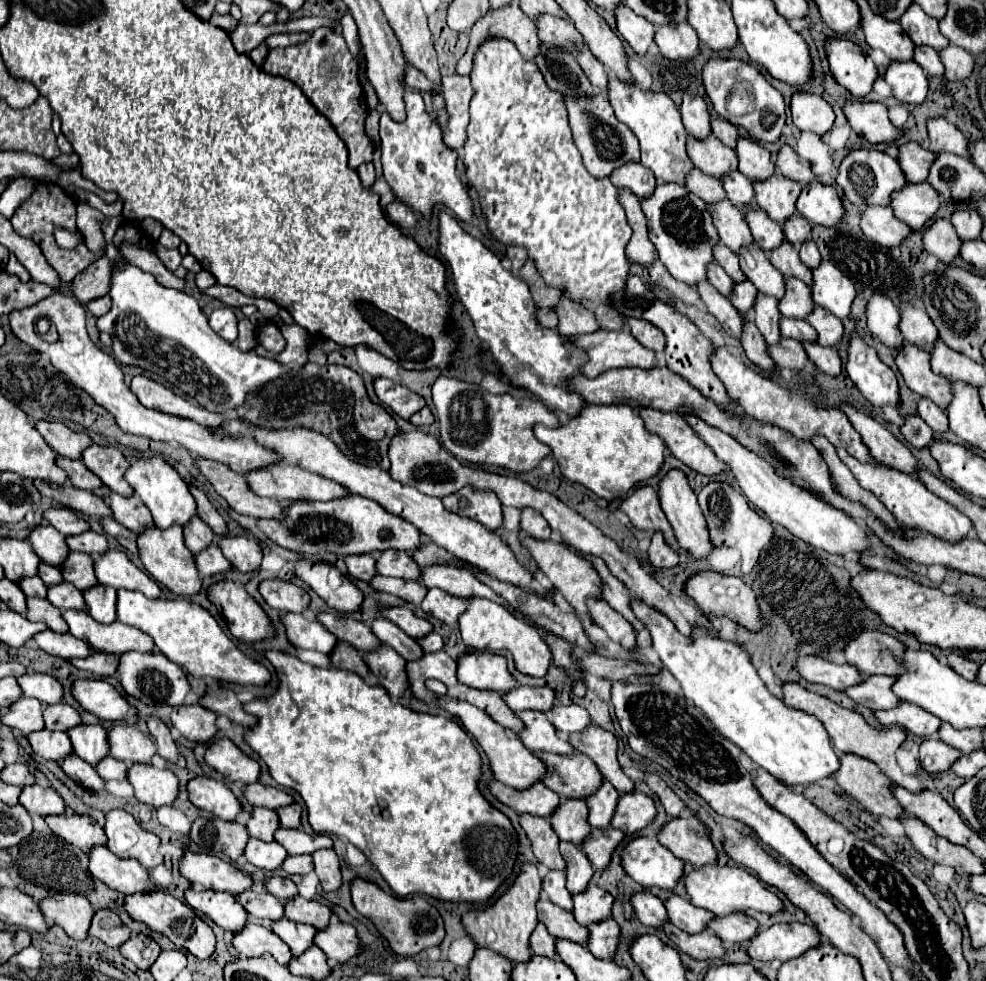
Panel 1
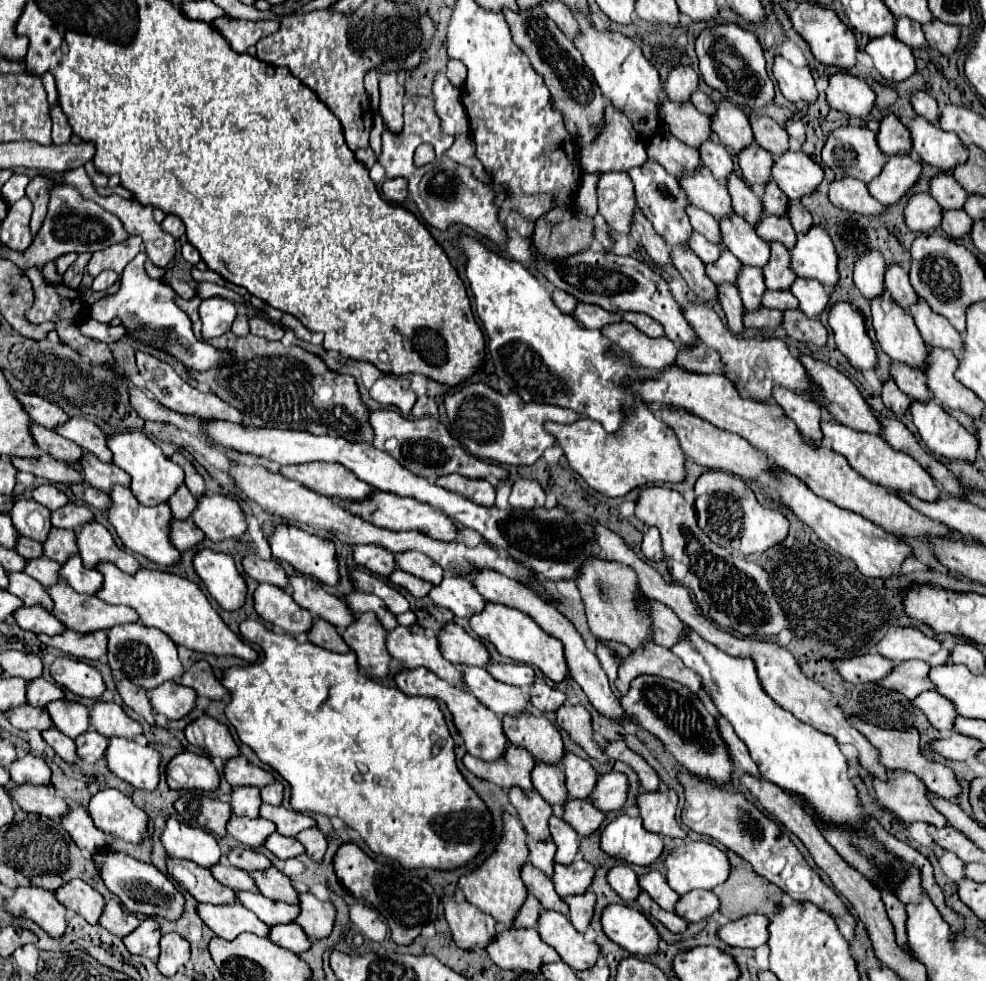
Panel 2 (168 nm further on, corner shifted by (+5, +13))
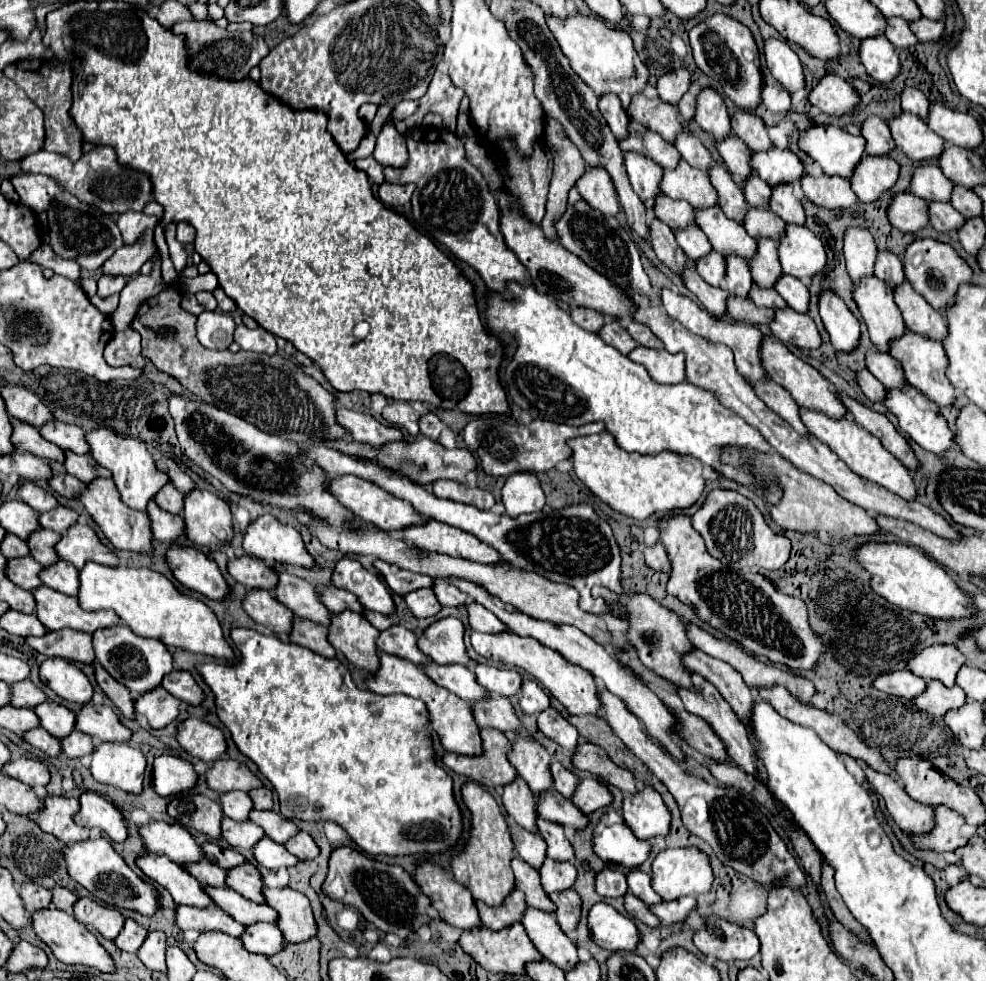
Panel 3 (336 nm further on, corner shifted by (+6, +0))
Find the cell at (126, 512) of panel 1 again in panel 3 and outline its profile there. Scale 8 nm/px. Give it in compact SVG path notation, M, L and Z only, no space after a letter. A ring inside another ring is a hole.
M64 451L64 453L66 453L66 461L64 461L66 471L78 477L82 483L90 483L96 477L110 477L110 471L94 463L92 455L76 455L72 451Z

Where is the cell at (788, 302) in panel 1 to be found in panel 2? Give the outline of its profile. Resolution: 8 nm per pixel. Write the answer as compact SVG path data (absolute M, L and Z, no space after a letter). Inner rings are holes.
M773 242L771 258L769 258L767 266L763 268L767 290L789 290L791 288L791 282L795 282L797 274L791 270L789 260L791 260L789 250L783 244Z

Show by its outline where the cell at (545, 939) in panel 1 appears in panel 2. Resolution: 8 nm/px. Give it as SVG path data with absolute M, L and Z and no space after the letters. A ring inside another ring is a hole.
M527 896L525 904L521 906L513 926L515 928L535 928L535 922L539 920L539 914L541 914L541 906L539 906L539 900L535 896Z

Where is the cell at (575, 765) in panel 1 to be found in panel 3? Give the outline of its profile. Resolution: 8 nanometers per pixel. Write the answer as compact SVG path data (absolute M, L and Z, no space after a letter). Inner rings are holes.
M490 695L482 703L474 703L474 721L478 727L494 727L506 735L520 731L520 721L514 715L514 709L506 697Z

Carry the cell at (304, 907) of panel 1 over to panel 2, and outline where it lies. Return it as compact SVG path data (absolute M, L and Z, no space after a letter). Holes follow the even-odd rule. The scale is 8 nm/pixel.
M269 868L265 872L253 872L251 876L259 892L267 896L269 900L283 900L287 904L299 904L299 896L297 896L297 890L293 888L291 878L279 872L277 868Z

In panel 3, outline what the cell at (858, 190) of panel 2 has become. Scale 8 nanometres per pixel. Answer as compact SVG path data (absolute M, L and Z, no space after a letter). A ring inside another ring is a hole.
M826 173L818 177L804 175L800 179L800 185L802 185L804 195L812 203L826 207L826 209L838 209L838 207L846 209L858 201L854 191L850 189L850 181L838 175L826 175Z

